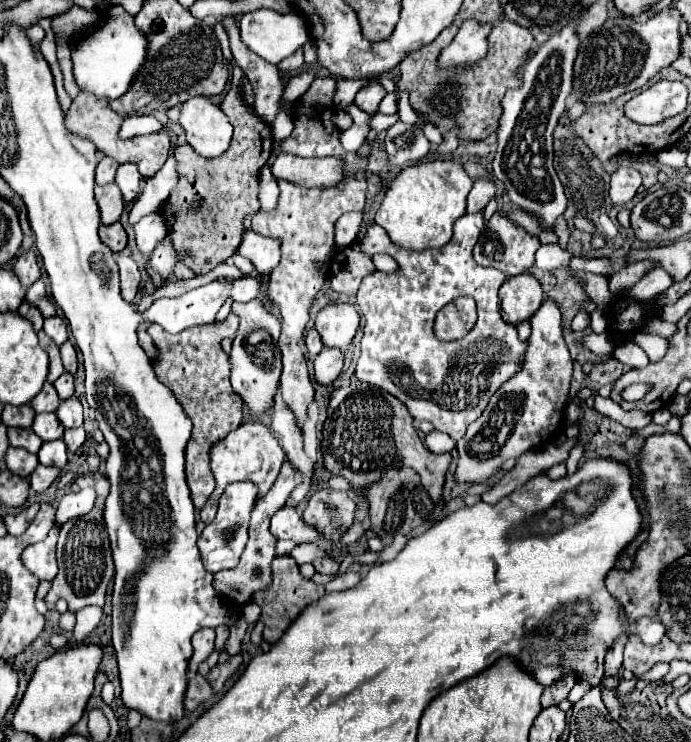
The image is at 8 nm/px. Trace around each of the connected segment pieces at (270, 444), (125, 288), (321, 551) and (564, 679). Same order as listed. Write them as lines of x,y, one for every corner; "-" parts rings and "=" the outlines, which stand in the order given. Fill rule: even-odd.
243,422
237,430
229,432
219,444
213,446
211,450
211,470
215,474
215,480
217,480
217,488
215,492
209,496
207,504
201,508
201,520
205,524
209,524
213,518
215,518
215,512
217,512
217,500
219,496
223,494
225,486
231,484
231,482
239,482
239,480
247,480
247,482
255,482
259,486
259,490
265,494
277,474
279,474
279,468
285,460
285,450
279,446
279,442
271,436
269,428
263,426
261,422
=
121,254
119,260
119,274
121,274
121,296
125,298
125,302
133,302
137,290
139,290
139,282
141,282
141,276
139,276
139,268
137,264
133,262
133,258
=
299,544
293,548
291,552
291,558
297,562
297,564
305,564
305,562
313,562
315,558
321,558
321,556
327,556
329,550
317,546
317,544
=
565,674
561,676
555,686
549,686
545,688
543,696
541,696
541,706
547,708
547,706
553,706
553,704
559,704
563,698
567,698
569,690
573,688
573,684
577,682
577,676
575,674

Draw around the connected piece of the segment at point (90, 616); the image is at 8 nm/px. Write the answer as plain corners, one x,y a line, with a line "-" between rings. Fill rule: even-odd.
87,606
77,612
77,624
75,624
75,640
83,640
101,620
101,608
99,606

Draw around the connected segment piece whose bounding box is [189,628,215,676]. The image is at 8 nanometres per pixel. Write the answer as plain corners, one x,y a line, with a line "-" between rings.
201,628
197,634
193,634
193,656
189,660
189,676
197,672
197,666
213,652
213,640
215,640
215,630
213,628

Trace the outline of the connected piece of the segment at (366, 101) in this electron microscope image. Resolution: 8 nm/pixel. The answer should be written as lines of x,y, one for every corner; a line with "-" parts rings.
371,78
371,80
357,92
355,104
357,104
361,110
365,110
365,112
375,114
375,112
377,112
377,106
379,106
379,102
383,100
385,94
387,94
387,92
385,92
385,88
379,84
379,80
377,80
377,78

